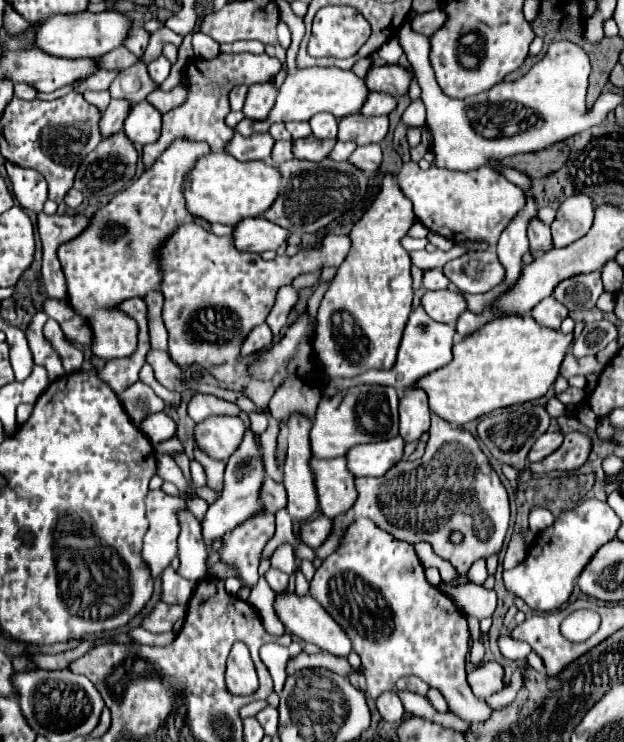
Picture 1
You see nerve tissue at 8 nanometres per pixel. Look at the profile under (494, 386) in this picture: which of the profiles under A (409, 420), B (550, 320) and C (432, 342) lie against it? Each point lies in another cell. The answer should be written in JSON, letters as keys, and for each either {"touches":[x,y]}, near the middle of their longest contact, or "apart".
{"A":{"touches":[426,395]},"B":{"touches":[542,325]},"C":{"touches":[439,367]}}

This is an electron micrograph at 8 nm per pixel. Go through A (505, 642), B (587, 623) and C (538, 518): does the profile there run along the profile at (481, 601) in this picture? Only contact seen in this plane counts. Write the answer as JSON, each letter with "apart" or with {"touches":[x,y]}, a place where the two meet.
{"A":"apart","B":"apart","C":"apart"}

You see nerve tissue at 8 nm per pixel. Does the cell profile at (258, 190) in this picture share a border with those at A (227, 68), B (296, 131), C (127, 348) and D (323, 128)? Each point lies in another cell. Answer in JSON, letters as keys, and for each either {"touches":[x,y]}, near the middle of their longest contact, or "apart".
{"A":{"touches":[215,152]},"B":"apart","C":{"touches":[183,183]},"D":"apart"}

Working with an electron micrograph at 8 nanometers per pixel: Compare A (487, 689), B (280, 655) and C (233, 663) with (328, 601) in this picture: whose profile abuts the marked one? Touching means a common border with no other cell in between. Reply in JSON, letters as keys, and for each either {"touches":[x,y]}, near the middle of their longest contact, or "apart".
{"A":{"touches":[472,690]},"B":"apart","C":"apart"}

